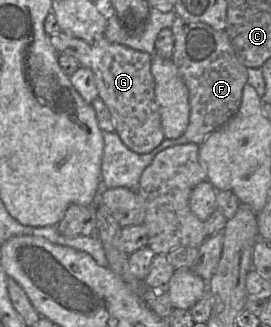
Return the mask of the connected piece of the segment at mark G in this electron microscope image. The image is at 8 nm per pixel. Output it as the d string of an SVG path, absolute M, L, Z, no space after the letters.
M63 31L51 35L49 42L59 54L69 54L79 62L80 66L91 69L95 77L98 97L109 109L116 133L130 150L138 154L147 154L162 143L165 137L155 98L151 54L111 43L105 37L85 41Z

